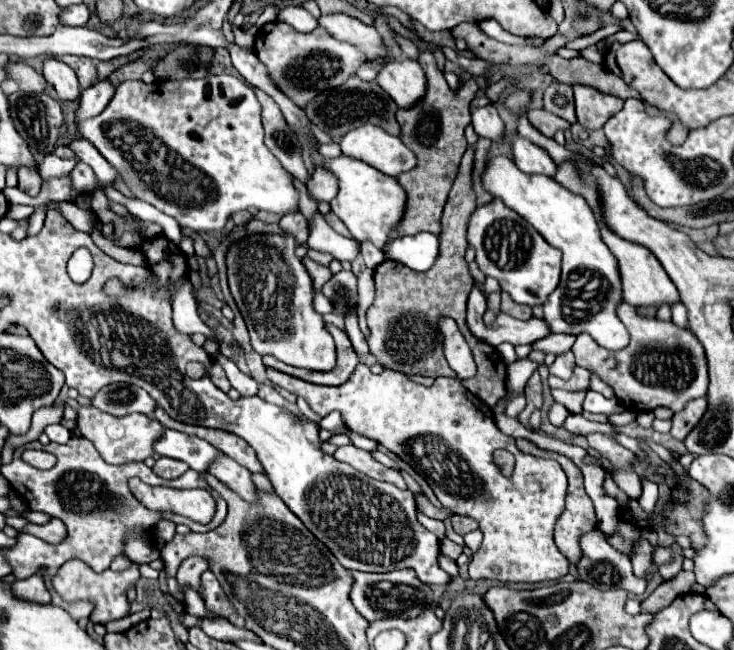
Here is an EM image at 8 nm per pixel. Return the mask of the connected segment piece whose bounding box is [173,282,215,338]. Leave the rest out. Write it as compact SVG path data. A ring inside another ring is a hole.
M187 282L175 292L175 296L173 296L173 326L177 332L183 332L183 334L201 332L205 336L215 338L213 330L209 330L197 314L197 302L195 302L191 290L193 290L193 286L191 286L191 282Z

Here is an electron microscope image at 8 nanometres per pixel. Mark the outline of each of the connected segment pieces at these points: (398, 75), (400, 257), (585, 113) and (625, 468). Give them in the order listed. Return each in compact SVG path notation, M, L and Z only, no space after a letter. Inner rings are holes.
M389 60L381 64L377 74L377 84L397 102L399 108L407 108L409 104L415 104L425 94L425 74L421 66L411 66L411 60Z
M417 234L417 236L399 236L391 240L385 248L385 256L393 258L411 270L429 270L437 258L439 242L433 234Z
M575 86L575 108L577 108L577 124L587 130L603 128L603 124L623 108L623 100L617 96L601 94L587 86Z
M591 434L587 436L589 446L595 448L601 456L605 456L611 462L611 476L613 482L629 496L629 498L639 498L641 496L641 482L637 476L637 456L611 440L609 436L601 434Z

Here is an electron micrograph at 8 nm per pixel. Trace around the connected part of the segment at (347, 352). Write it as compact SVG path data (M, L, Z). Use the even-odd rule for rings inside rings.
M325 324L327 330L331 332L333 340L335 340L335 346L337 346L337 364L333 370L329 372L313 372L313 370L305 370L305 368L297 368L297 366L289 366L281 360L277 360L275 356L263 356L263 364L265 366L271 366L271 368L277 368L285 374L291 374L291 376L297 376L301 380L307 380L307 382L313 382L313 384L323 384L323 386L339 386L339 384L345 384L349 380L349 376L353 374L353 370L357 368L359 360L357 360L357 354L353 352L351 348L351 342L347 338L347 334L337 328L335 324Z

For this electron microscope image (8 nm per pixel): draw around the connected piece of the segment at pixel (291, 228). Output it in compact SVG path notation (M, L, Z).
M297 212L297 214L285 214L285 216L279 220L279 226L281 226L283 232L291 234L291 236L297 240L297 244L305 242L305 236L309 236L309 222L307 222L305 216L299 214L299 212Z

